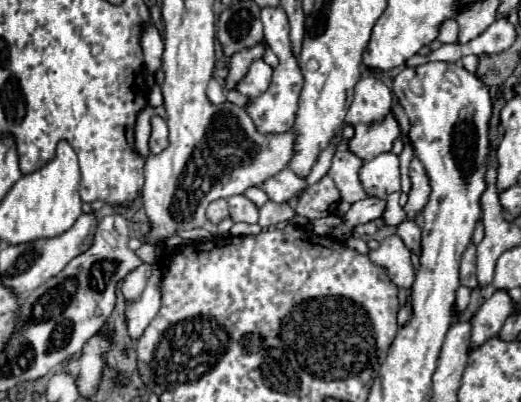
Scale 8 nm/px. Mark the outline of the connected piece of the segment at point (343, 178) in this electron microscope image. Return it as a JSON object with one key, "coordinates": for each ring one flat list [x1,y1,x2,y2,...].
{"coordinates":[[346,125,342,129,342,141,334,155,328,177,334,179,342,201,356,203,358,199,366,199,368,195,362,193,362,183,358,181,358,169,362,167,362,161,358,161,358,157,354,157,352,153,346,153,346,141,350,139,350,133,354,133,354,131,350,125]]}

